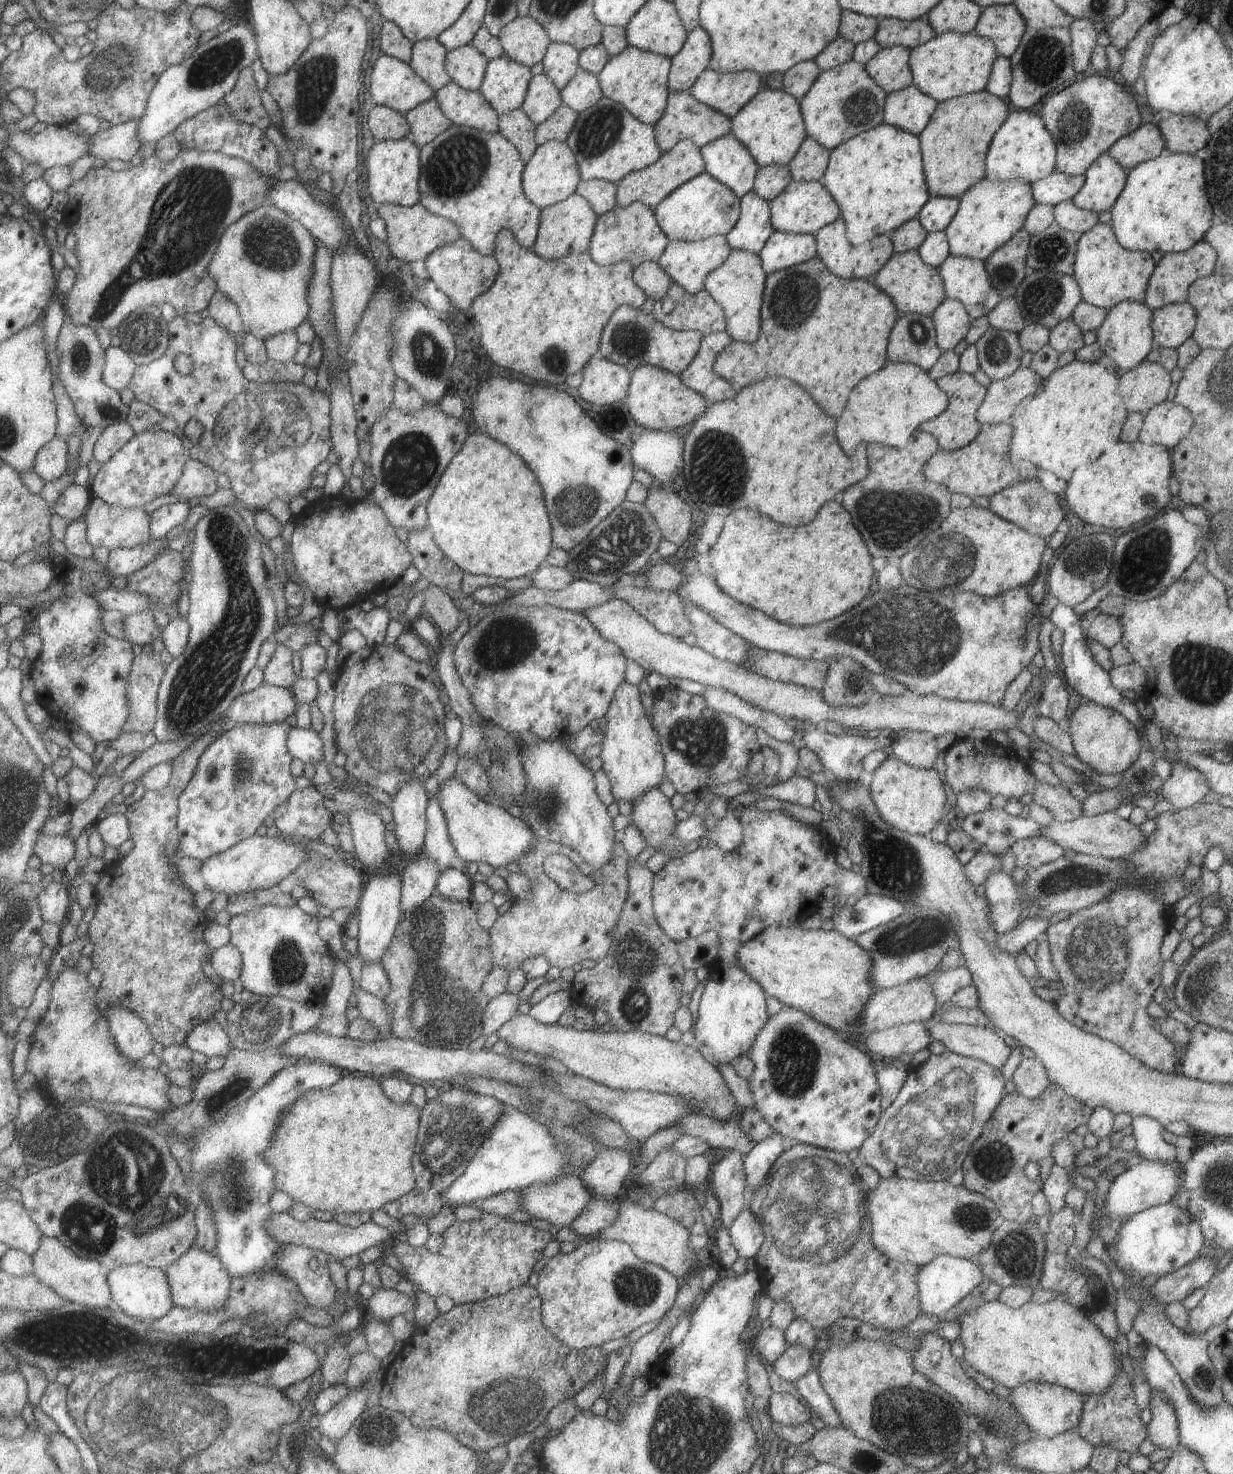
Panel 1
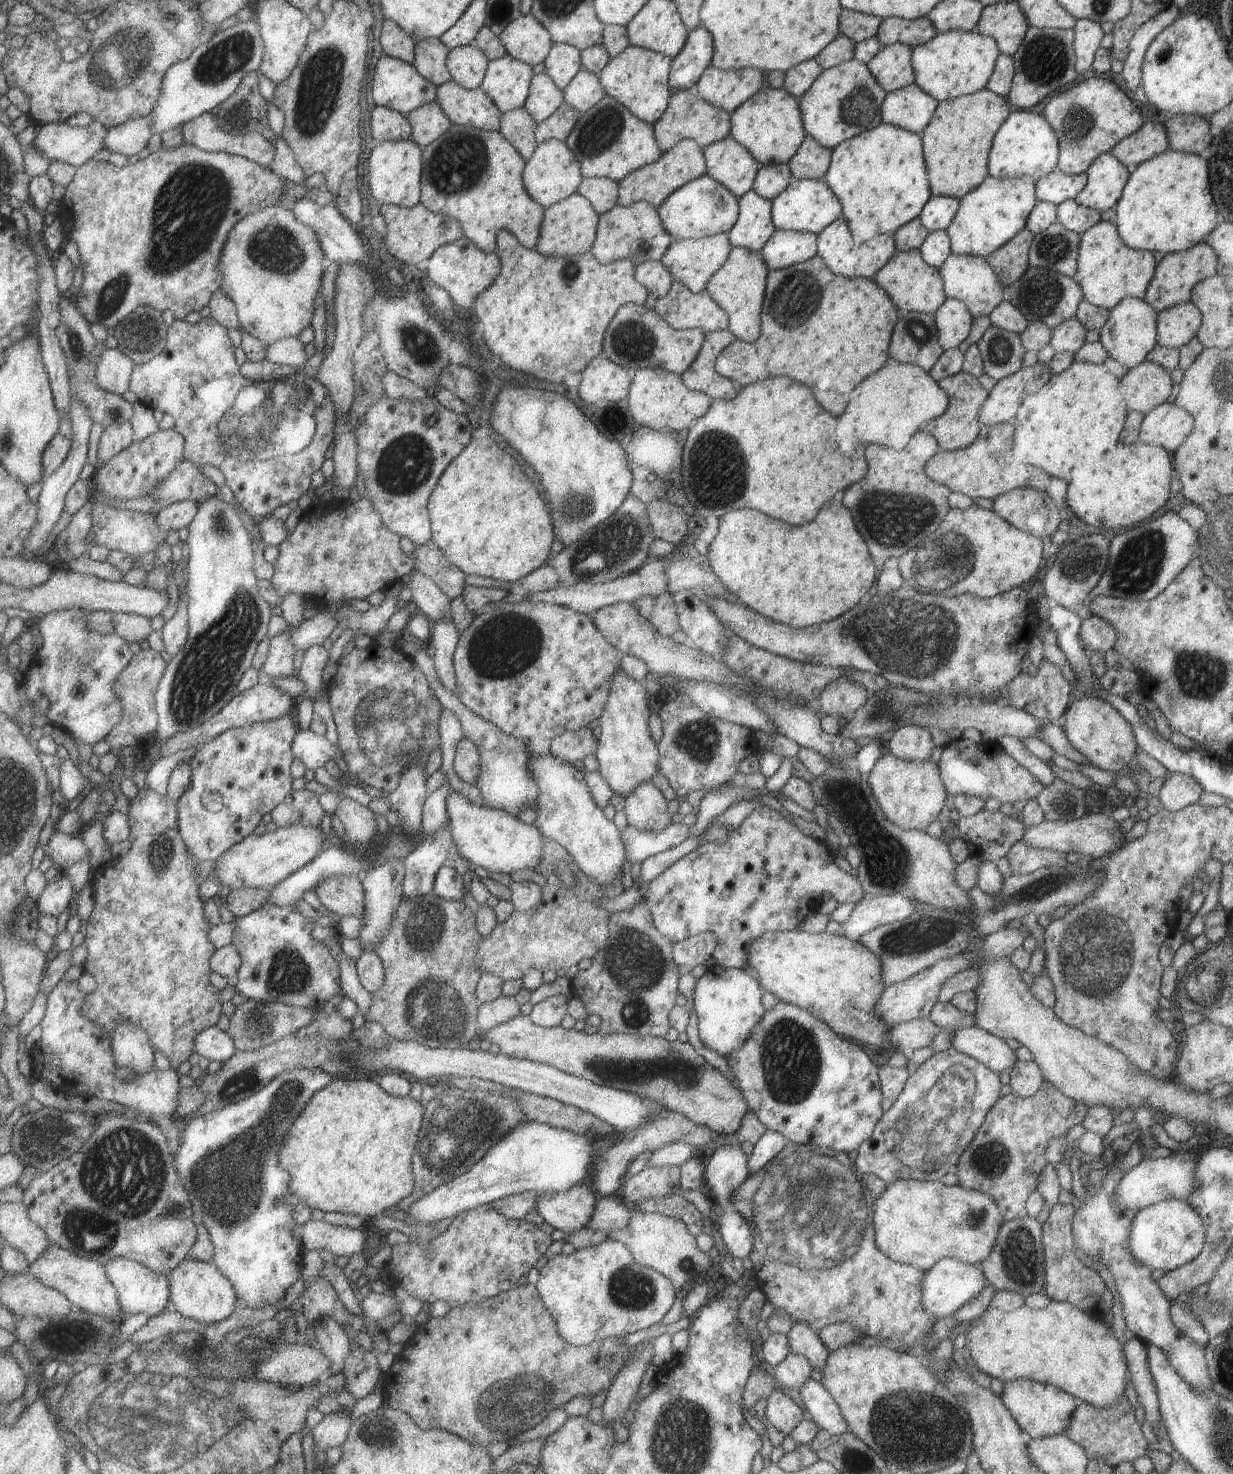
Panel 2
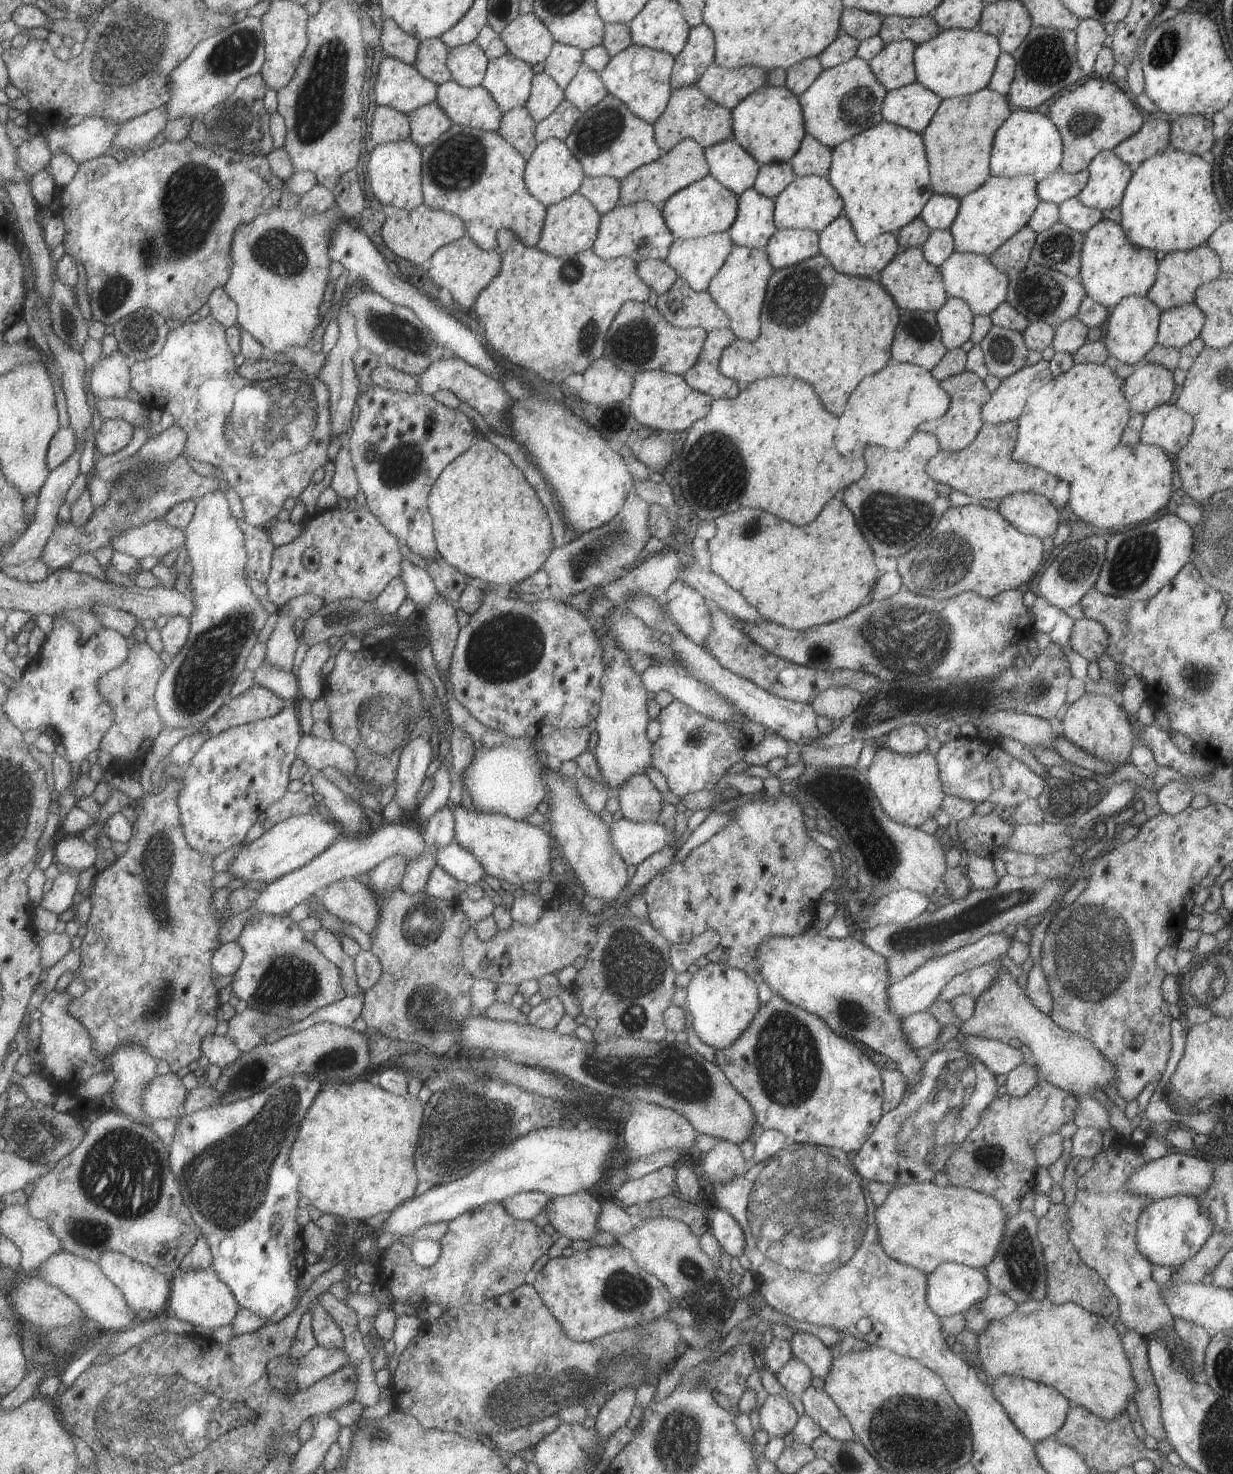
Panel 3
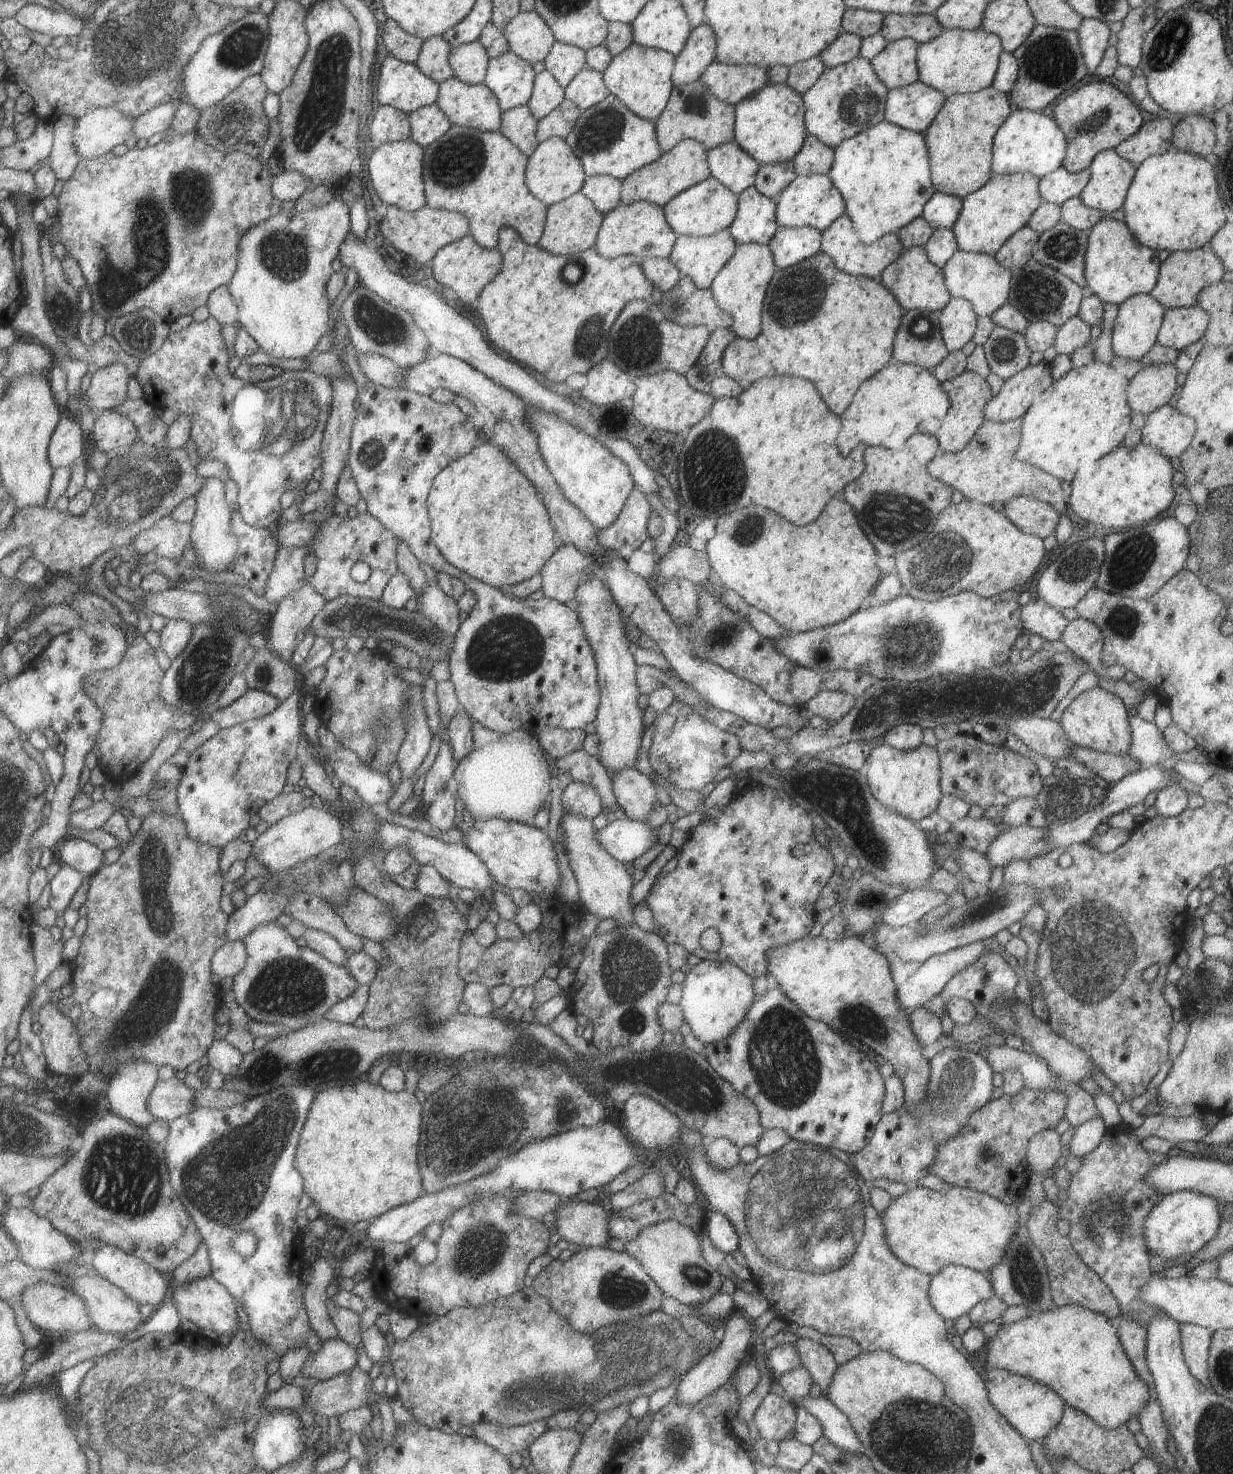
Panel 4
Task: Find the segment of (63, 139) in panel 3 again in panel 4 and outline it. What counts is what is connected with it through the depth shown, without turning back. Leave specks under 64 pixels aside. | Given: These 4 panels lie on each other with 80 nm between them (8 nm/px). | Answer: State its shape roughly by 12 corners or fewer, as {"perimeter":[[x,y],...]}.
{"perimeter":[[100,107],[79,121],[83,159],[129,143],[135,118]]}

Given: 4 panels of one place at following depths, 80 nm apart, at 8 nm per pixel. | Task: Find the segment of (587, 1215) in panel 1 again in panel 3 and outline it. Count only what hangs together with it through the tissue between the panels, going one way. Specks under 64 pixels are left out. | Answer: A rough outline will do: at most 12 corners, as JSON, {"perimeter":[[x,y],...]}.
{"perimeter":[[612,1200],[601,1204],[597,1230],[627,1235],[639,1219]]}

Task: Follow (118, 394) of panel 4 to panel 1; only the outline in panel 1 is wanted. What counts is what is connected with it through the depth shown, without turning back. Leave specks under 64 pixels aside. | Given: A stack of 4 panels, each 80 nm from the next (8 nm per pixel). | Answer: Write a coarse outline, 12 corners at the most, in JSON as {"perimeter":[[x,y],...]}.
{"perimeter":[[121,347],[106,349],[103,380],[117,392],[136,364]]}

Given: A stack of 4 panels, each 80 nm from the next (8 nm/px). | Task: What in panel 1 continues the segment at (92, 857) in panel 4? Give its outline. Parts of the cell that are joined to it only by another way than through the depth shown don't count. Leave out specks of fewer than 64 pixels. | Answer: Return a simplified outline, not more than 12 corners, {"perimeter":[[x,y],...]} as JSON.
{"perimeter":[[41,832],[35,857],[62,870],[77,852],[65,835]]}

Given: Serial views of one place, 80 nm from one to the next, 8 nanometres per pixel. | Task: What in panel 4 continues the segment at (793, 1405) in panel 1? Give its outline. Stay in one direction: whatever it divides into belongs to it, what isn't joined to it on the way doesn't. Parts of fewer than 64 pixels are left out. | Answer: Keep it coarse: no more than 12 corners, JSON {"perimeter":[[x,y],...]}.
{"perimeter":[[766,1393],[753,1414],[758,1436],[781,1441],[794,1428],[796,1409]]}

